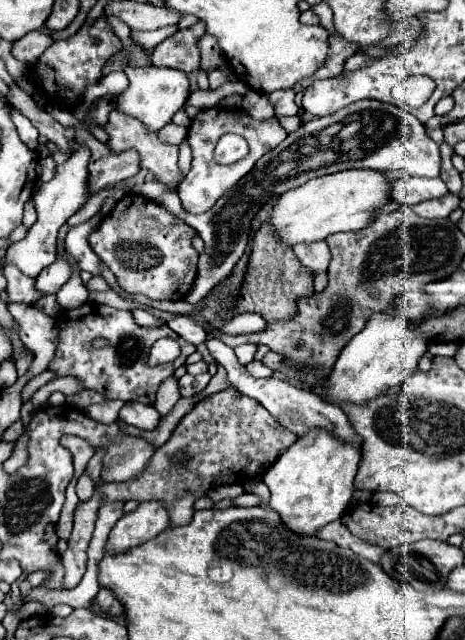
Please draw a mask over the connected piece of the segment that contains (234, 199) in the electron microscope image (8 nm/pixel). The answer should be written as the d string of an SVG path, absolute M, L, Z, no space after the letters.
M363 99L335 111L335 115L311 119L303 123L297 131L289 133L279 147L263 155L257 165L207 213L185 213L181 203L177 201L175 191L165 191L165 195L157 197L155 203L181 217L205 241L205 251L199 255L197 263L197 277L185 301L191 305L201 303L207 297L207 291L211 291L211 287L215 287L219 279L225 279L231 273L249 243L247 237L251 219L269 197L281 195L315 177L345 169L399 169L405 175L413 177L439 177L441 155L439 145L431 141L431 137L425 133L425 127L409 111L391 103Z

